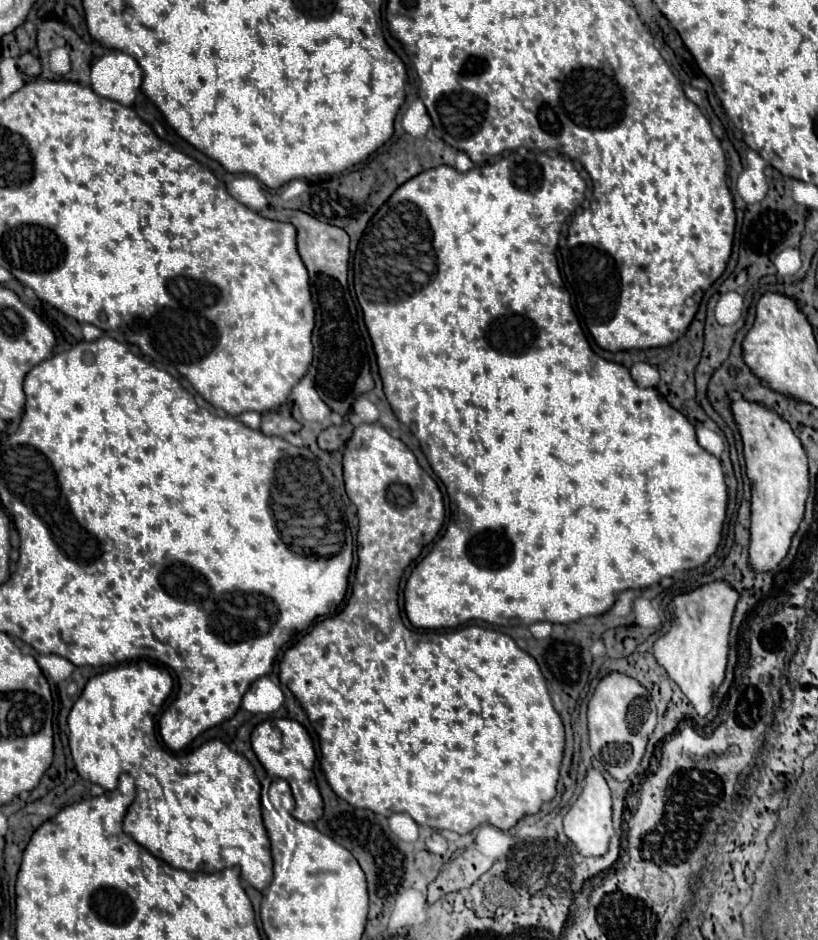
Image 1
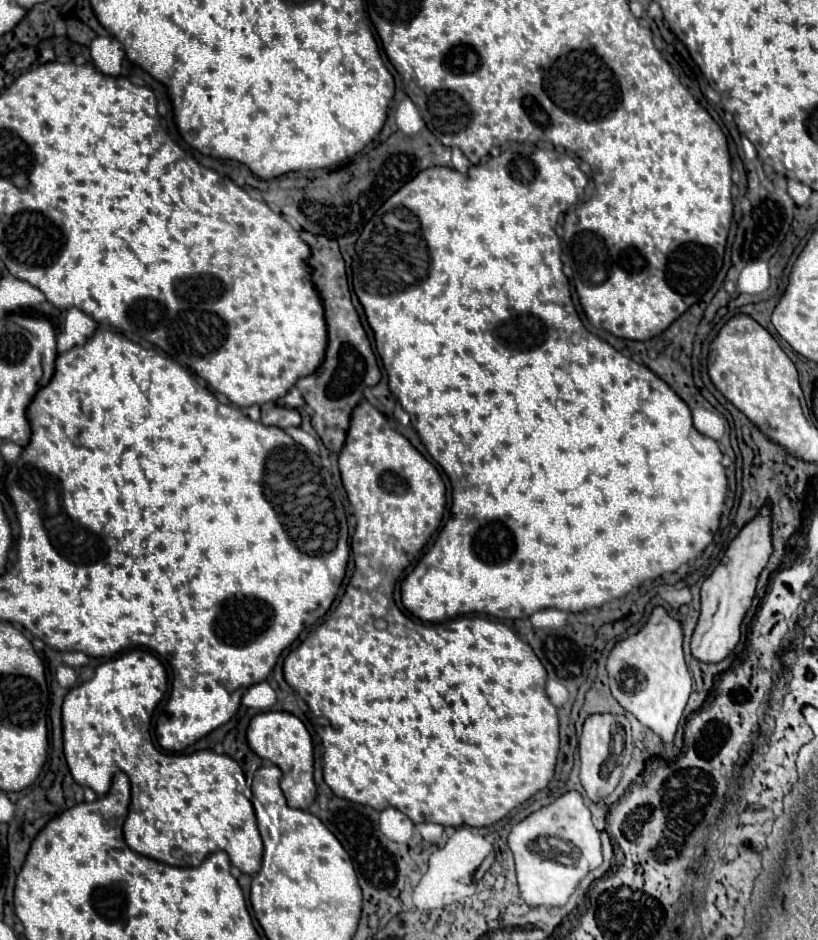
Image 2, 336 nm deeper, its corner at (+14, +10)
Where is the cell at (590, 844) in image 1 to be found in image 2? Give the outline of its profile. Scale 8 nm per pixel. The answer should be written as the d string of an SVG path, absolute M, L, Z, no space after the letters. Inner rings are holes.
M569 790L563 796L559 796L555 802L549 806L539 808L525 820L513 826L507 844L515 856L515 866L517 866L517 882L521 890L521 898L529 906L563 906L571 892L577 888L579 880L589 872L595 870L601 862L601 842L599 842L599 832L593 826L591 812L583 800L583 796L577 790Z

